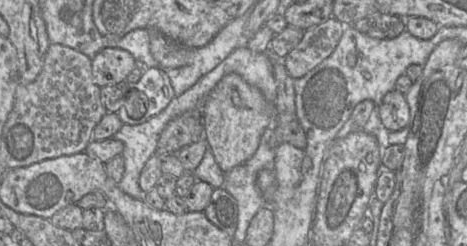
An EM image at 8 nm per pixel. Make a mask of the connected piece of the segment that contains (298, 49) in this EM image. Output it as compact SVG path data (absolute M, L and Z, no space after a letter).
M331 17L305 30L300 43L283 59L288 74L299 79L317 67L333 53L344 29L343 23Z

